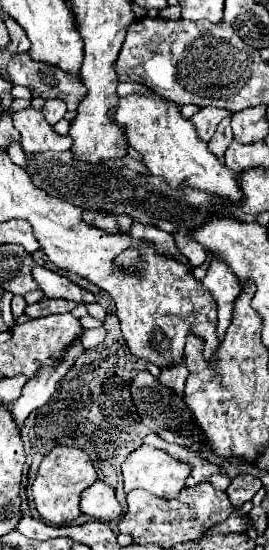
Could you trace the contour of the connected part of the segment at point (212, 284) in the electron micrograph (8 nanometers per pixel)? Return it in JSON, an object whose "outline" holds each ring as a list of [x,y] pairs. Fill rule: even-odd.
{"outline":[[[211,258],[211,268],[207,276],[201,280],[203,288],[215,298],[217,310],[219,310],[219,324],[217,324],[217,340],[221,342],[225,336],[227,326],[231,324],[233,306],[237,296],[241,294],[241,284],[237,276],[223,264],[219,258]]]}

